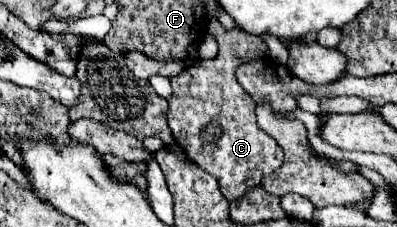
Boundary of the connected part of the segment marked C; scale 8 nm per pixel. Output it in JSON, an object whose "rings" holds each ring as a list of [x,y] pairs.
{"rings":[[[209,20],[207,34],[213,36],[219,44],[219,54],[215,60],[195,60],[185,70],[177,76],[171,78],[173,84],[173,94],[167,100],[169,110],[165,114],[169,130],[175,138],[175,144],[183,148],[187,158],[195,162],[199,168],[209,172],[211,176],[217,178],[221,194],[233,202],[239,200],[247,190],[255,188],[261,184],[261,178],[269,172],[275,172],[283,164],[283,150],[281,146],[267,136],[263,130],[259,130],[257,120],[255,120],[255,102],[253,98],[243,90],[243,86],[237,82],[237,68],[243,62],[243,59],[263,59],[266,57],[268,48],[261,38],[251,36],[247,32],[241,32],[239,28],[227,30],[223,28],[217,20]]]}

